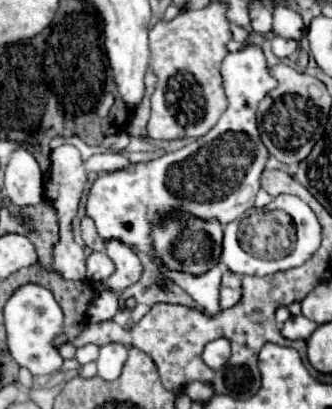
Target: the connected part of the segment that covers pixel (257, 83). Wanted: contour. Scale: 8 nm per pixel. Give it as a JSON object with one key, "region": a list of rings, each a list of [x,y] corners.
{"region":[[[244,42],[240,50],[228,52],[220,74],[228,108],[206,136],[154,162],[136,164],[132,172],[118,170],[94,182],[88,196],[88,216],[94,218],[98,234],[104,240],[114,238],[152,254],[150,228],[164,212],[186,210],[202,220],[218,218],[222,224],[228,224],[254,206],[256,192],[260,190],[260,174],[270,156],[260,140],[256,108],[278,82],[268,72],[262,48],[252,42]]]}

